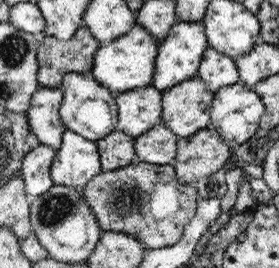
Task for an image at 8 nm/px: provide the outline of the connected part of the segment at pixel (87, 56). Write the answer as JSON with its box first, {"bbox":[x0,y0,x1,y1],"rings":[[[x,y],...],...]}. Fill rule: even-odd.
{"bbox":[38,26,102,88],"rings":[[[83,26],[69,40],[45,36],[38,49],[38,85],[59,88],[68,72],[89,73],[102,44]]]}

